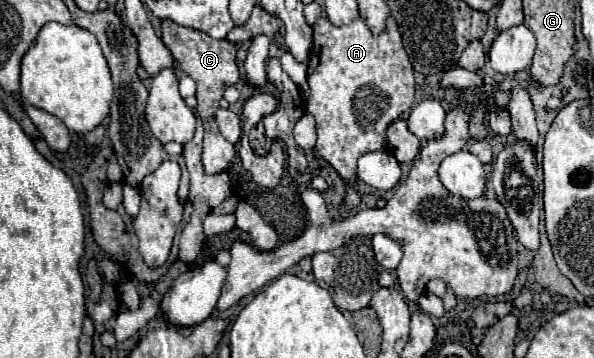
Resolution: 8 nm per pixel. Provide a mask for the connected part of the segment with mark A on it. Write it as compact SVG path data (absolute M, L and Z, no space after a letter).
M389 16L385 30L373 34L363 18L341 28L331 26L327 18L319 18L313 26L307 78L311 88L307 112L313 112L317 120L315 152L345 180L345 208L357 208L361 204L361 194L357 190L357 160L367 152L385 150L387 126L413 106L413 66L403 50L395 20Z

